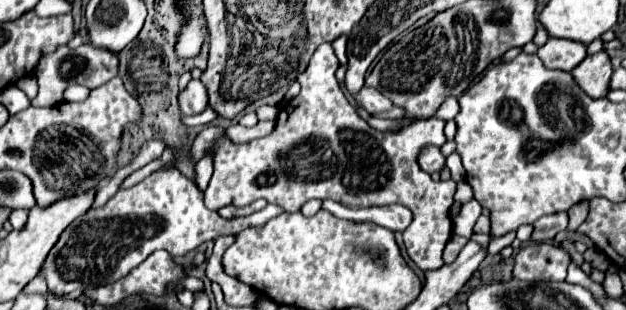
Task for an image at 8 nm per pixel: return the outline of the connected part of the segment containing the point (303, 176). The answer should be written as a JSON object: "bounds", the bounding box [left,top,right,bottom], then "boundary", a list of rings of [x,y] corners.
{"bounds":[189,44,457,270],"boundary":[[[331,44],[319,46],[305,72],[297,76],[301,92],[279,110],[275,130],[265,138],[235,144],[225,136],[225,128],[213,124],[197,134],[189,150],[192,162],[207,152],[213,154],[213,176],[205,190],[205,204],[219,210],[229,204],[247,206],[257,198],[265,198],[291,212],[297,212],[313,198],[331,198],[347,208],[403,204],[413,212],[413,224],[403,232],[409,258],[421,270],[441,268],[445,264],[443,248],[451,238],[449,208],[457,184],[455,180],[431,180],[417,166],[417,154],[423,146],[441,147],[447,142],[443,134],[445,120],[429,118],[395,134],[377,132],[357,116],[343,96],[335,80],[337,66]]]}

